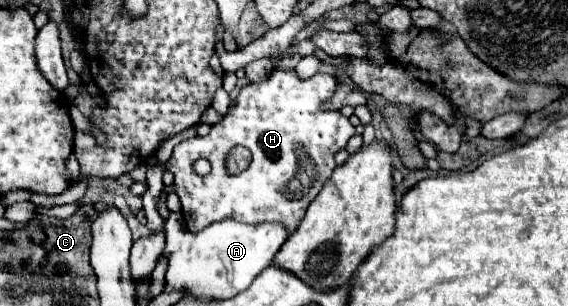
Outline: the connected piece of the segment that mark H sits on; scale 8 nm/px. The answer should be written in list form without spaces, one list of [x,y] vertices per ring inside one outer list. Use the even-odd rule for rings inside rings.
[[[273,71],[269,79],[263,83],[249,83],[245,85],[235,103],[231,101],[225,119],[211,127],[207,137],[191,137],[175,145],[173,155],[165,167],[175,175],[175,193],[183,205],[183,217],[189,231],[201,231],[213,221],[221,221],[233,217],[241,223],[265,223],[265,221],[281,221],[293,233],[301,219],[307,213],[309,203],[317,197],[325,181],[331,177],[333,169],[337,167],[335,155],[345,149],[347,141],[355,135],[355,127],[343,117],[339,111],[321,111],[321,103],[325,103],[337,87],[337,81],[331,75],[313,75],[311,79],[299,79],[295,71]],[[243,145],[253,153],[251,165],[241,171],[239,175],[229,175],[225,167],[227,153]],[[195,159],[207,159],[211,163],[211,173],[197,175],[193,171]]]

